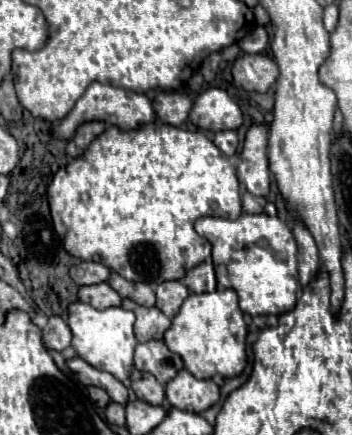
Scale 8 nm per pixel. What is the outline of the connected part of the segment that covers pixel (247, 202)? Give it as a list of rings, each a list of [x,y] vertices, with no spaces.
[[[244,192],[242,194],[242,206],[246,212],[264,212],[264,206],[266,206],[266,198],[258,198],[250,192]]]

